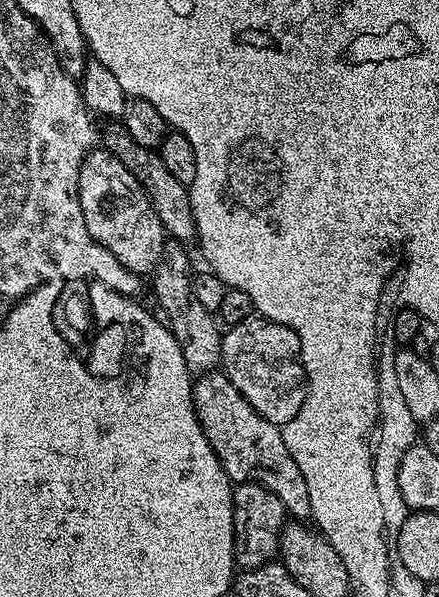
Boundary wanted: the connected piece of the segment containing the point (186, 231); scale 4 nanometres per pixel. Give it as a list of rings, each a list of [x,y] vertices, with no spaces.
[[[121,124],[107,126],[110,127],[103,134],[101,131],[100,134],[101,141],[102,138],[106,141],[103,142],[105,149],[115,154],[124,164],[124,168],[128,168],[128,172],[132,172],[132,176],[136,176],[136,180],[140,180],[140,188],[144,188],[150,206],[156,212],[156,216],[160,216],[162,229],[173,241],[183,244],[193,243],[198,237],[198,229],[192,212],[189,189],[184,184],[180,184],[180,180],[176,180],[176,176],[172,176],[172,172],[168,172],[168,168],[157,150],[140,148],[140,144],[136,144],[136,140],[132,140],[132,136],[128,136],[126,127]]]

